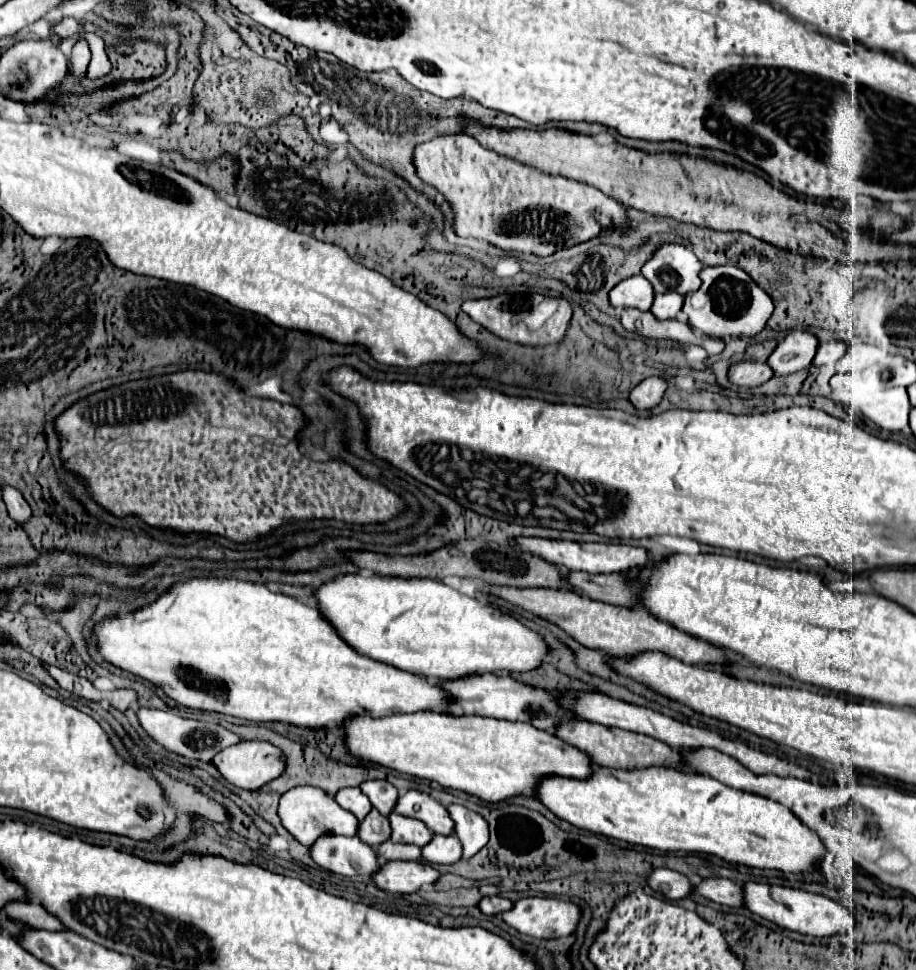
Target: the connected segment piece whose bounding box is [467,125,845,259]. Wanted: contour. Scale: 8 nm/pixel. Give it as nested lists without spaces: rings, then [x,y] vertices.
[[[471,125],[467,131],[483,147],[497,151],[499,155],[523,161],[549,175],[563,175],[587,183],[621,205],[645,213],[673,217],[715,231],[743,231],[803,257],[813,255],[831,259],[831,239],[845,239],[841,209],[793,199],[773,189],[765,179],[735,167],[715,165],[687,155],[649,155],[619,145],[609,133],[587,137],[563,129],[497,131],[481,125]]]

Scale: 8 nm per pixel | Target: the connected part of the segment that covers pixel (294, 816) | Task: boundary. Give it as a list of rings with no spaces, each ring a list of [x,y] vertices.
[[[295,787],[287,791],[279,803],[279,817],[283,827],[305,847],[311,847],[311,843],[315,843],[319,835],[353,837],[357,835],[357,829],[359,829],[359,821],[355,819],[353,813],[341,809],[333,797],[329,797],[323,789],[315,789],[315,787]]]

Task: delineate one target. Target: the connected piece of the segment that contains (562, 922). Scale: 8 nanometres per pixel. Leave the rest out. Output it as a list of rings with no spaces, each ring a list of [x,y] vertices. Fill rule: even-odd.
[[[549,897],[519,899],[515,901],[515,907],[511,911],[503,913],[503,921],[507,925],[537,939],[567,937],[575,933],[579,919],[579,905]]]

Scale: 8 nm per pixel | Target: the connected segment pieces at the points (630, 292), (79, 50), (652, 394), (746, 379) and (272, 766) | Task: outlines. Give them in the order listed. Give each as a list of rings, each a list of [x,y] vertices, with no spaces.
[[[633,275],[611,289],[609,301],[613,307],[635,307],[647,311],[653,303],[653,295],[651,283],[643,275]]]
[[[79,39],[75,43],[73,53],[71,53],[71,59],[73,59],[73,75],[75,77],[87,75],[87,65],[91,61],[91,55],[87,55],[87,41],[85,39]]]
[[[649,377],[645,381],[641,381],[629,395],[629,401],[633,403],[635,409],[643,411],[643,409],[653,409],[661,403],[663,393],[667,389],[667,381],[659,379],[659,377]]]
[[[745,361],[737,363],[729,369],[729,379],[741,387],[759,387],[773,377],[773,371],[767,363],[759,361]]]
[[[241,741],[215,755],[213,763],[235,787],[257,791],[283,775],[287,757],[271,743]]]

